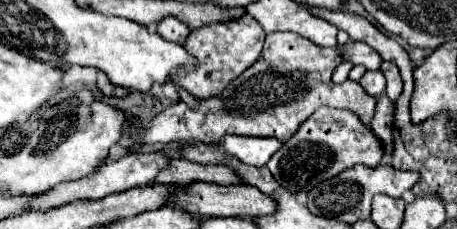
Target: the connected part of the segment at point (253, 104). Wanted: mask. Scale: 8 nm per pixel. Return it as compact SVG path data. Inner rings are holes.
M292 32L268 34L260 58L244 70L232 86L220 98L200 100L198 110L190 110L184 102L170 104L160 112L150 128L146 130L142 142L148 146L168 144L168 142L204 142L218 144L228 134L238 136L272 136L282 142L290 140L304 120L310 118L320 106L346 108L360 118L362 124L370 124L374 118L376 98L364 94L358 82L346 80L342 84L332 82L332 72L340 64L340 54L336 48L320 50L312 46L306 38Z

